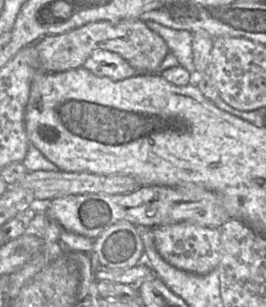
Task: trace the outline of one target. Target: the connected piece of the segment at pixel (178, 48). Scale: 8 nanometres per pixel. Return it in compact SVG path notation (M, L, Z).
M148 22L147 25L165 40L170 51L155 74L169 69L176 62L176 59L179 66L193 73L195 71L192 53L194 34L187 30L168 28L156 22Z

